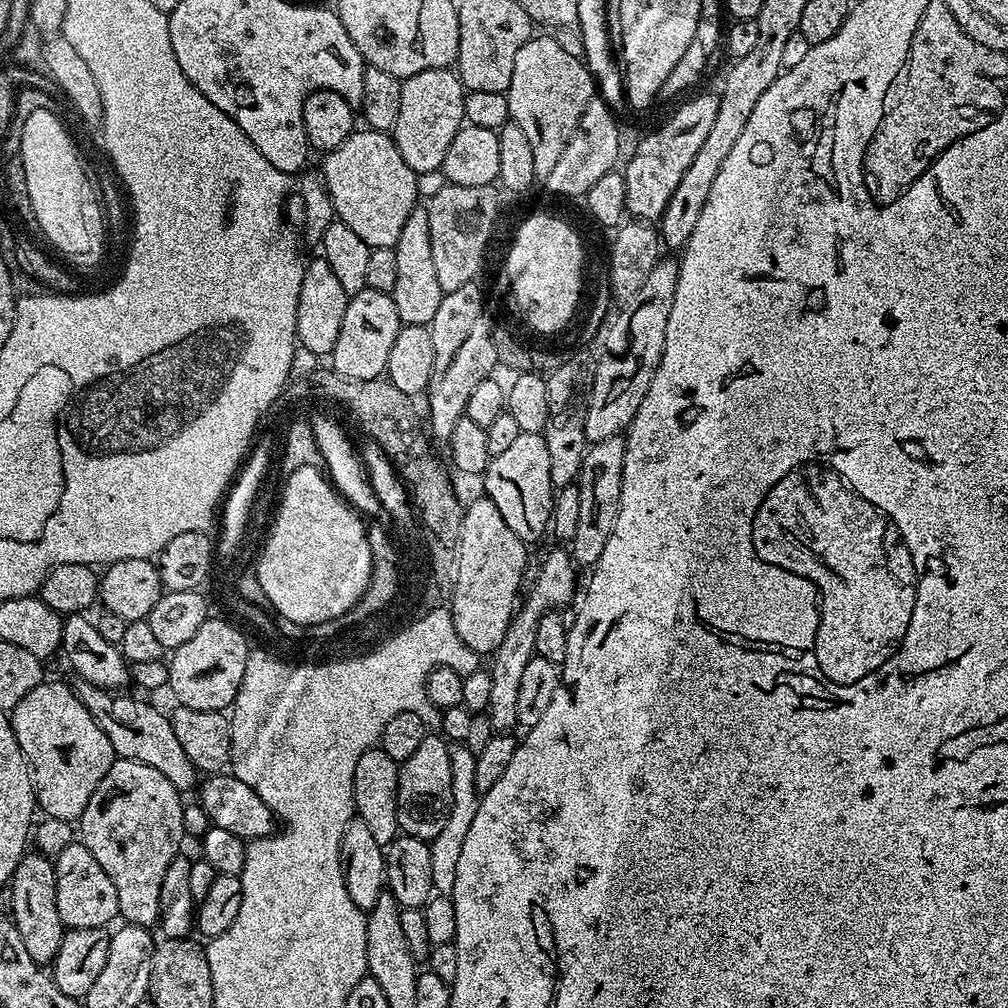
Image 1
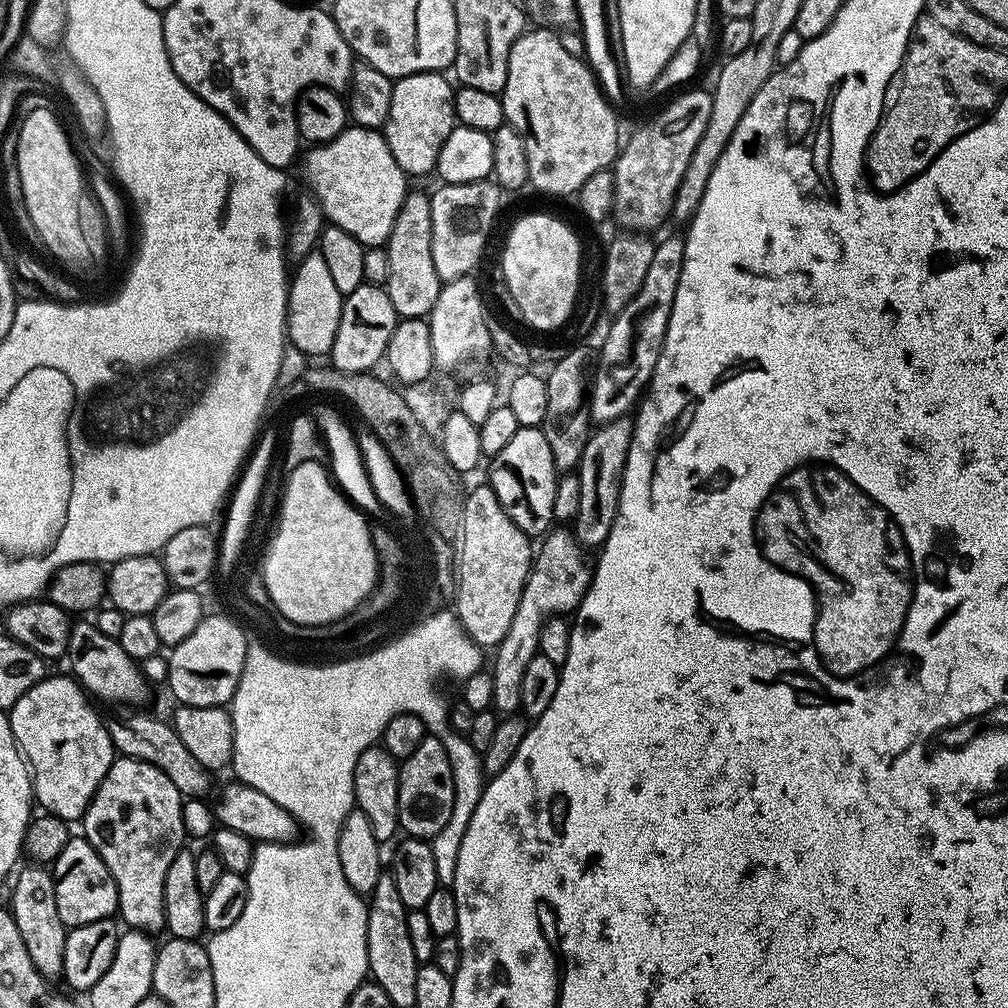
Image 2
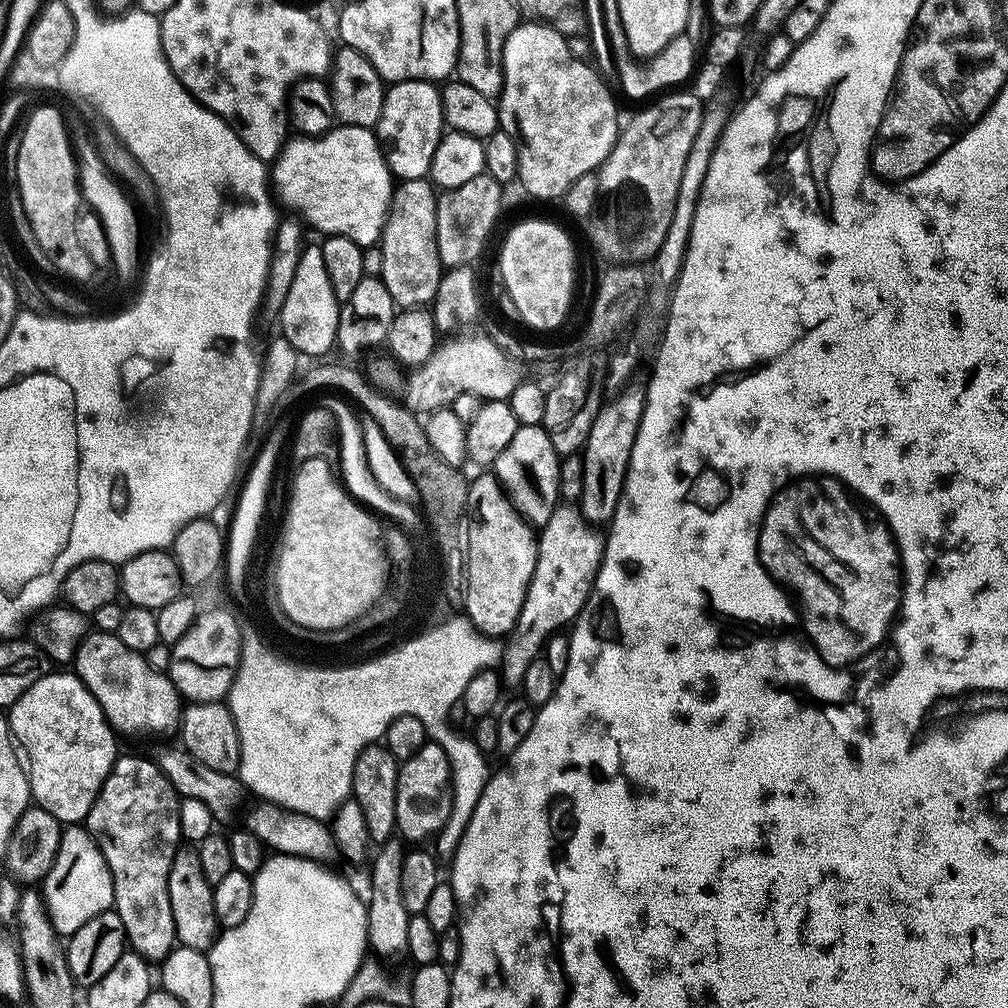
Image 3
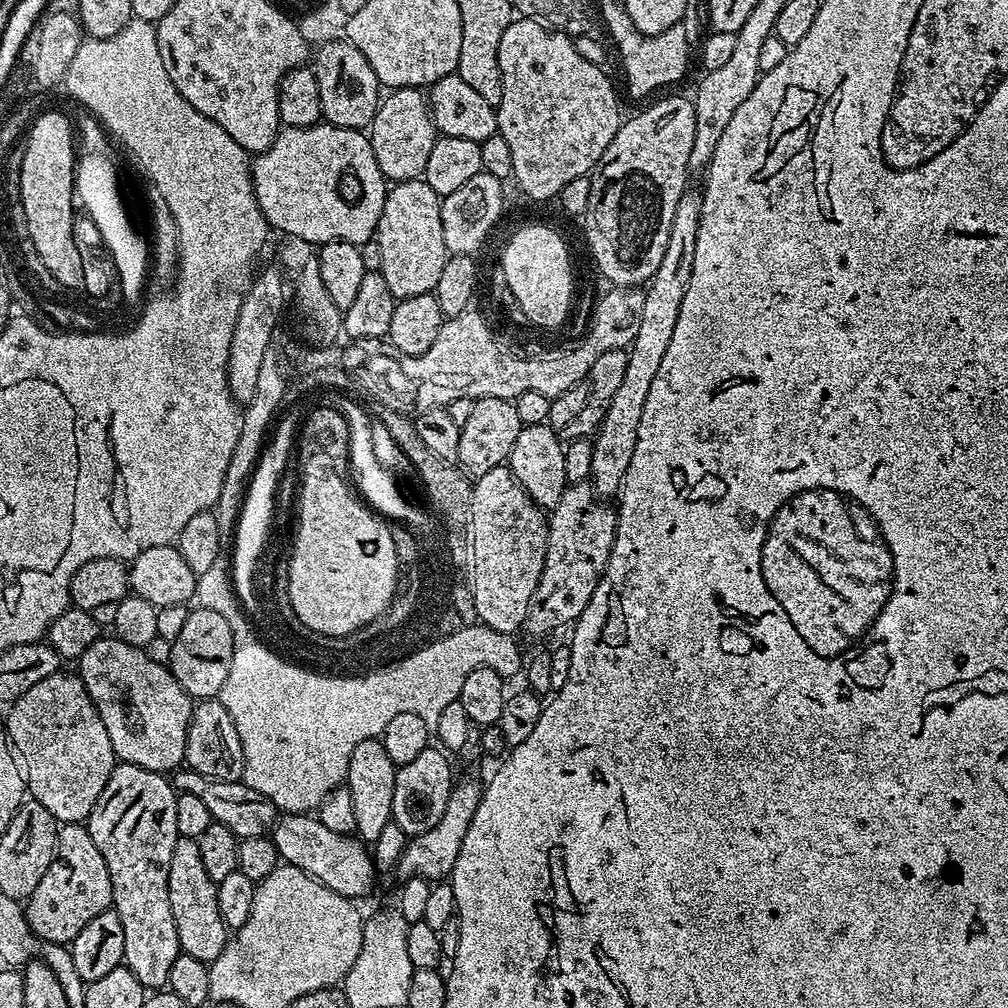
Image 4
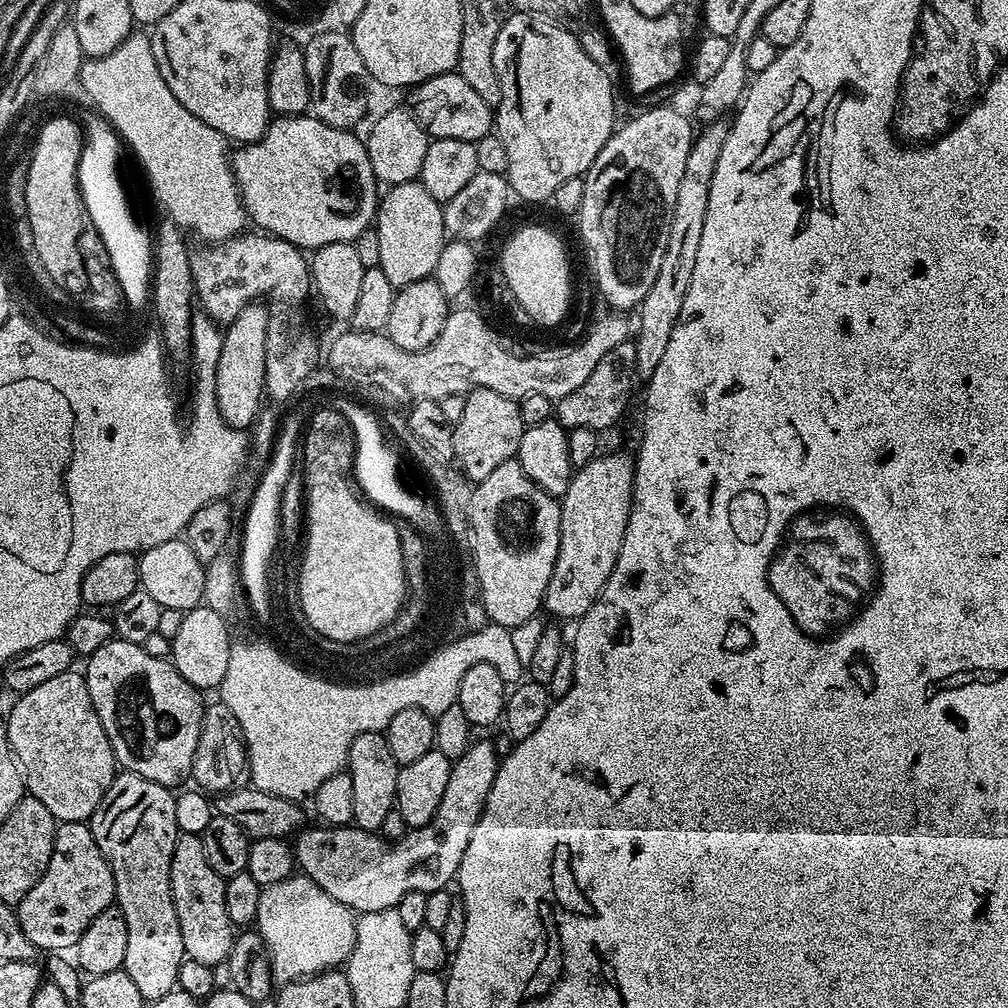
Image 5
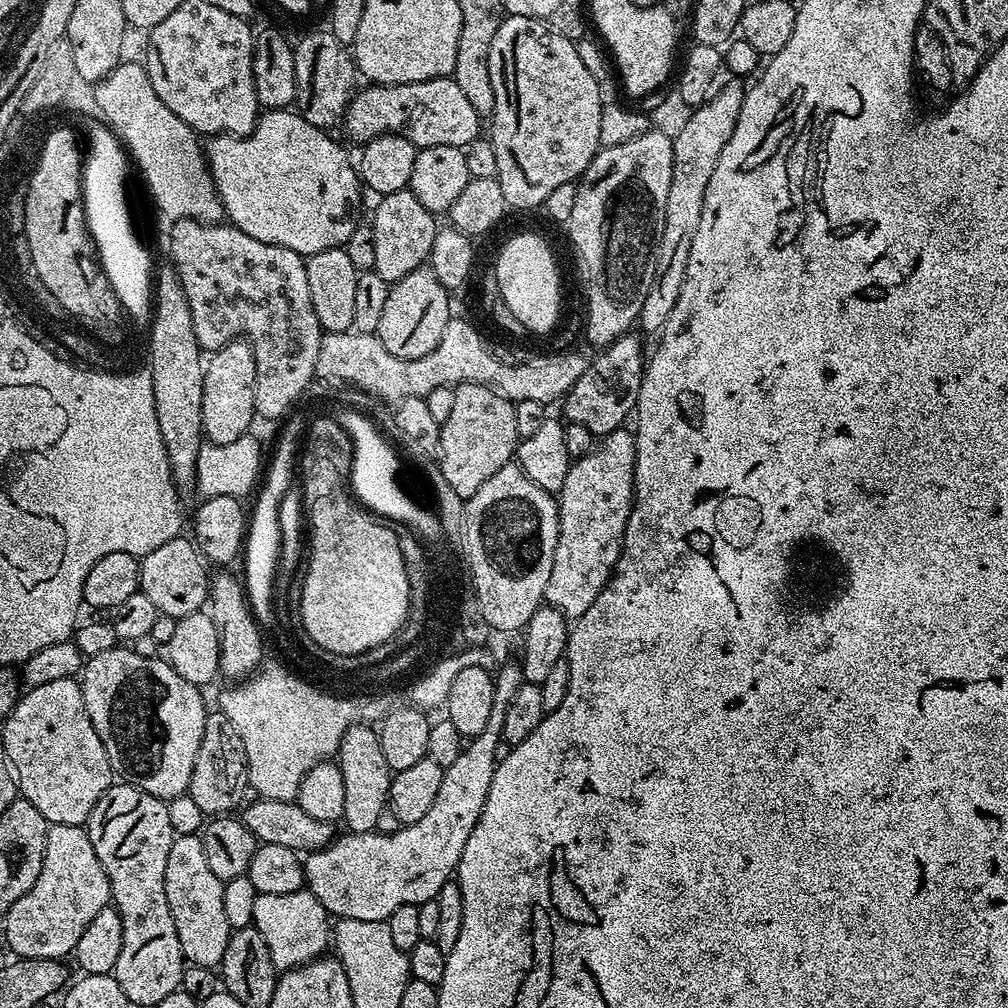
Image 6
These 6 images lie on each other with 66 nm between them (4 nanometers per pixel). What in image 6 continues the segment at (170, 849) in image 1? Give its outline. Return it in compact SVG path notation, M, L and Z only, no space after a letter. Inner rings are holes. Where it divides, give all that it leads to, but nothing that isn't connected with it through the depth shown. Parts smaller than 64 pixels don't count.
M113 783L100 800L100 836L95 837L96 851L106 861L112 894L124 915L122 954L118 954L114 975L133 1005L159 1006L166 994L181 987L186 971L178 926L164 885L174 833L167 803L132 784Z

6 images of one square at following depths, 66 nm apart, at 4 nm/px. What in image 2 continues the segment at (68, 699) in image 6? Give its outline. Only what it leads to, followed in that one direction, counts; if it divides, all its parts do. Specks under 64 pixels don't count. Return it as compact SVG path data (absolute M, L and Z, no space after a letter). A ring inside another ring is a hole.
M71 675L52 676L39 680L8 712L8 721L17 745L30 769L32 791L37 805L40 804L45 813L57 816L59 820L73 822L80 820L88 804L94 798L102 778L110 770L118 753L112 747L112 733L109 725L100 721L100 716L88 705L89 697L85 689Z

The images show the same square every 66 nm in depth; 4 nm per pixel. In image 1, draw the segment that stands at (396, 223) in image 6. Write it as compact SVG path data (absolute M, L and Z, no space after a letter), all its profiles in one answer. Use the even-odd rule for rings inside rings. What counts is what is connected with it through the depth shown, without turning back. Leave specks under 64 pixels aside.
M416 206L409 212L402 232L398 234L394 248L395 277L390 293L394 306L398 310L401 325L431 325L434 314L444 297L442 286L438 286L438 270L434 270L434 254L430 251L430 222L428 209Z

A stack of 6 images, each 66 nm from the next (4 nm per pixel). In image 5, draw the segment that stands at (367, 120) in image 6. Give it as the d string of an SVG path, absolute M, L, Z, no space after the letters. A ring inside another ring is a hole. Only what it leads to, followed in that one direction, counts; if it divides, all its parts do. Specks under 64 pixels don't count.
M459 71L438 74L426 82L415 85L415 92L417 108L415 111L432 140L475 142L493 131L493 105L482 102L480 95L466 83L466 78L462 78Z

